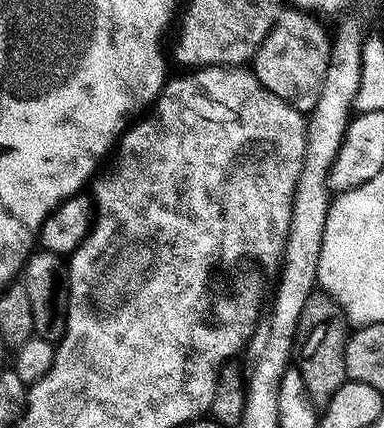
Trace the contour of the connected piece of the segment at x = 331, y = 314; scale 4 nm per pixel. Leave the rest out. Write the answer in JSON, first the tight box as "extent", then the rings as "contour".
{"extent":[296,291,352,406],"contour":[[[315,291],[303,310],[301,322],[298,326],[299,333],[305,334],[306,341],[301,341],[300,351],[296,356],[296,367],[304,378],[306,395],[314,401],[315,405],[328,406],[336,393],[347,383],[345,354],[346,344],[352,333],[352,325],[346,318],[341,306],[325,292]]]}

